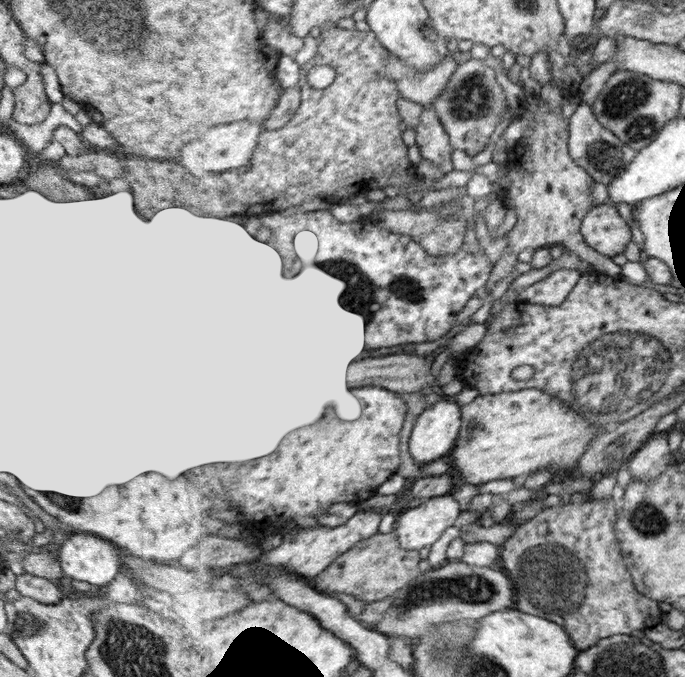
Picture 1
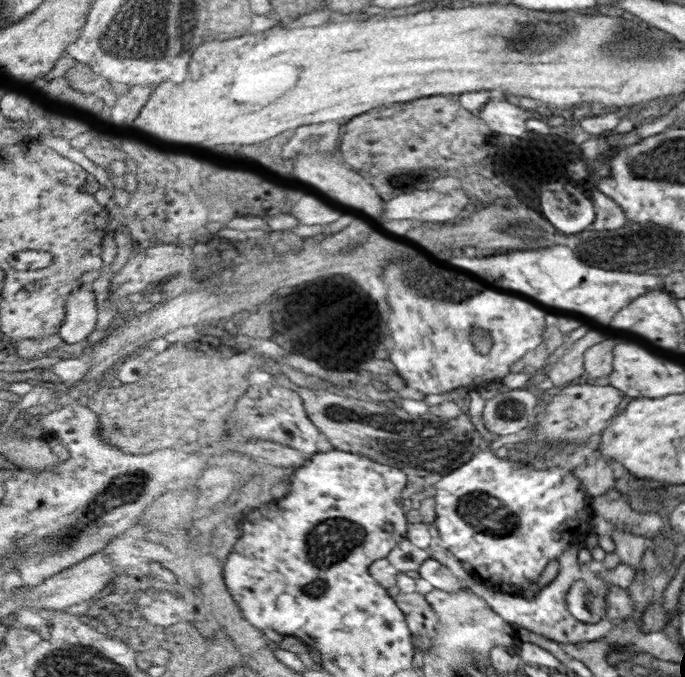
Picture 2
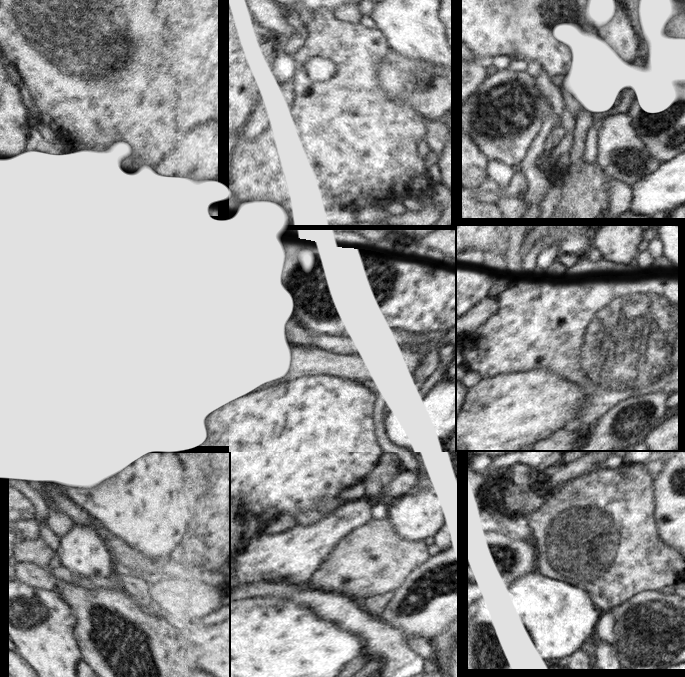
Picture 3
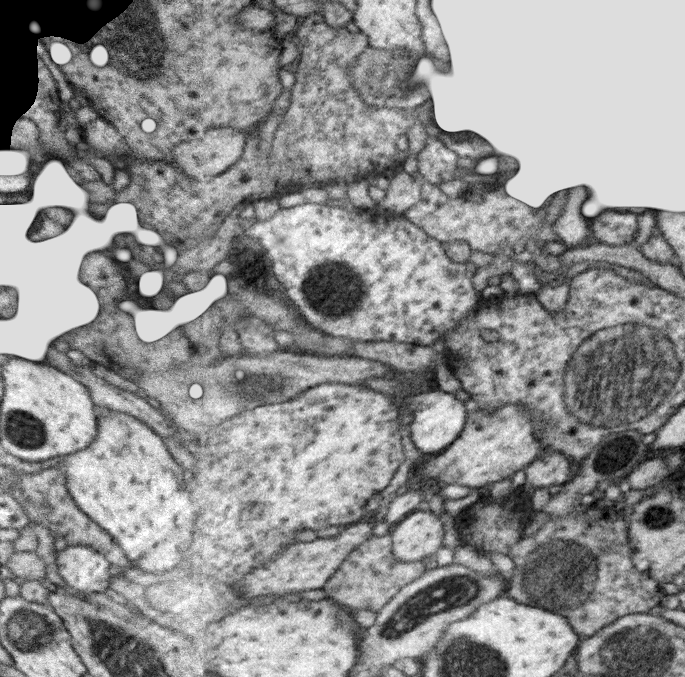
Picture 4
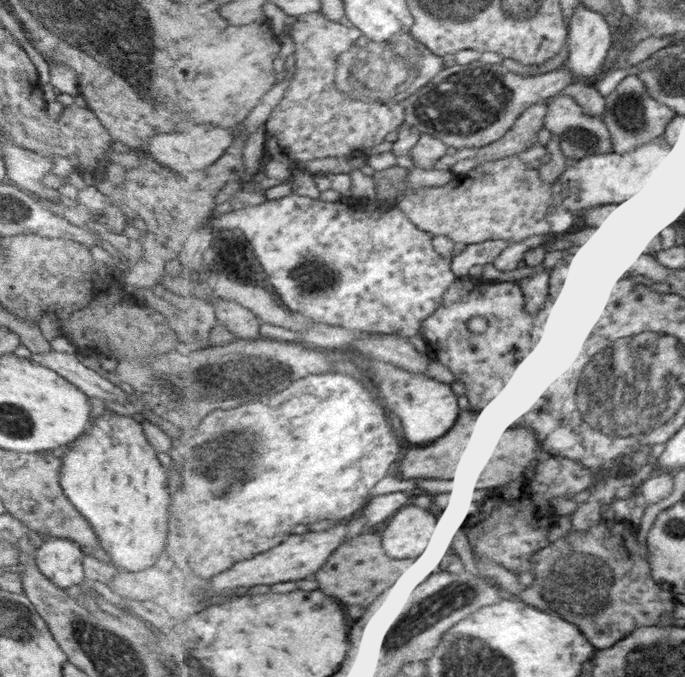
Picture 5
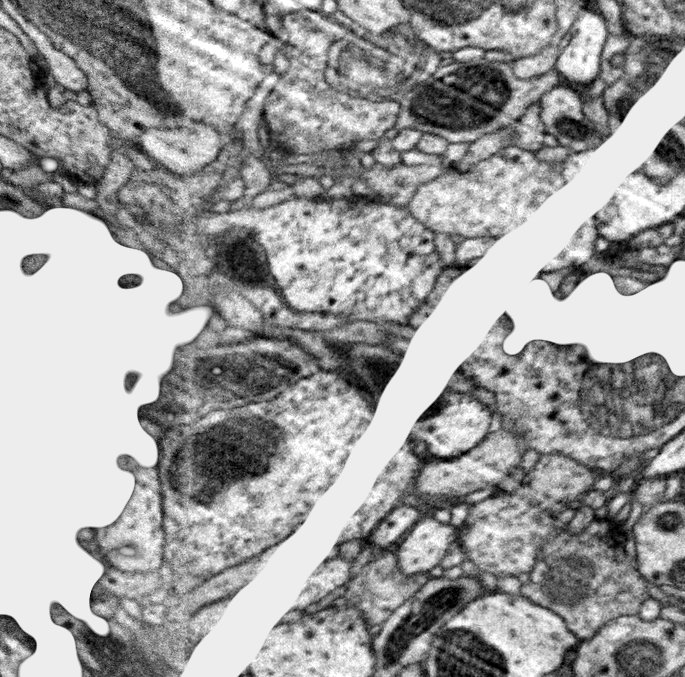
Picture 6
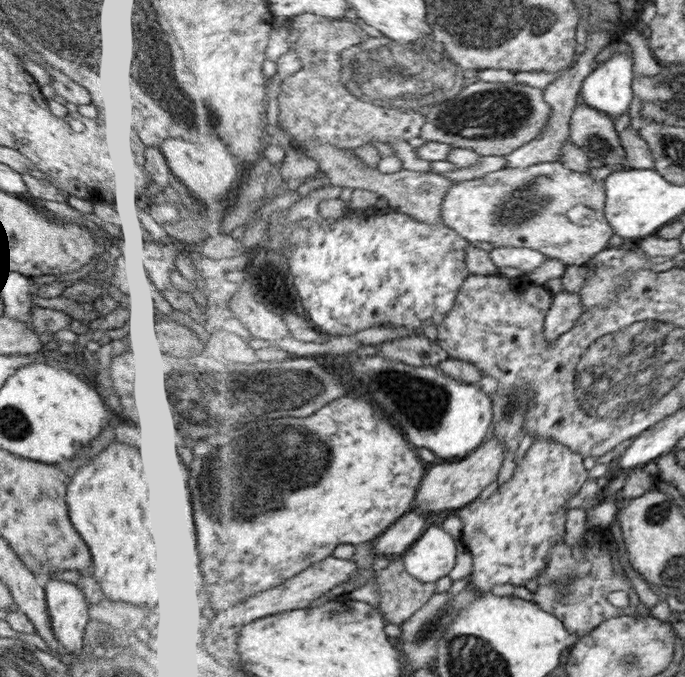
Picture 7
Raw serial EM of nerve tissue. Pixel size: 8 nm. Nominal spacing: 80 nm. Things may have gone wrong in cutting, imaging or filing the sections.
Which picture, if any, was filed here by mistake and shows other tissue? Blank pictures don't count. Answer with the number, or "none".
2

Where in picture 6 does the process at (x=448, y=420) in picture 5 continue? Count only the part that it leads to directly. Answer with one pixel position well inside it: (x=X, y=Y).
(x=454, y=424)

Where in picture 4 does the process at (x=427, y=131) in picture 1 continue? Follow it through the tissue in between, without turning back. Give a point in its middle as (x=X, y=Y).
(x=437, y=164)

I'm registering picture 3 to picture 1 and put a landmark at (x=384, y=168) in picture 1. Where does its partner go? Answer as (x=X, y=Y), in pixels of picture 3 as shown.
(x=405, y=183)

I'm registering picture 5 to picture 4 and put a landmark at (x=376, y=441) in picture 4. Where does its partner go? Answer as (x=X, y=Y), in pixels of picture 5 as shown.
(x=365, y=434)

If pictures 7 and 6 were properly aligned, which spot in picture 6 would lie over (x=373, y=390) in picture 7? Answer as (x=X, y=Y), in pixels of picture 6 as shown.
(x=339, y=366)

